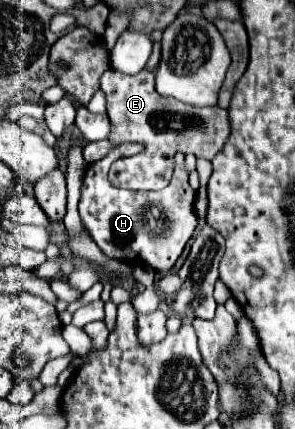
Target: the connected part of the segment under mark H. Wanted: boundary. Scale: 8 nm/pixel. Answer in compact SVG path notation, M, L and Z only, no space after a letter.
M119 144L105 158L89 164L81 184L81 200L79 214L89 230L95 244L109 256L117 260L143 262L157 270L159 274L167 274L177 258L181 256L185 244L193 236L197 228L195 214L195 190L189 186L189 174L185 170L185 156L179 152L175 156L175 172L167 188L157 192L135 192L111 186L107 180L109 166L121 156L133 156L135 144Z

